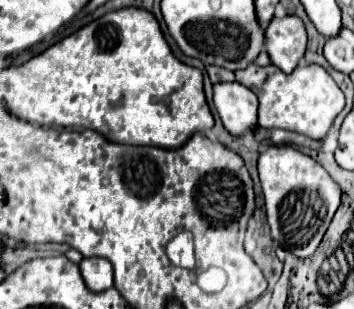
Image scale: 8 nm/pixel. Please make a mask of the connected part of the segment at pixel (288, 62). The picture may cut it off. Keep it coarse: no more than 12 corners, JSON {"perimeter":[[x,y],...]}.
{"perimeter":[[274,17],[266,29],[270,61],[292,73],[306,51],[300,17]]}

